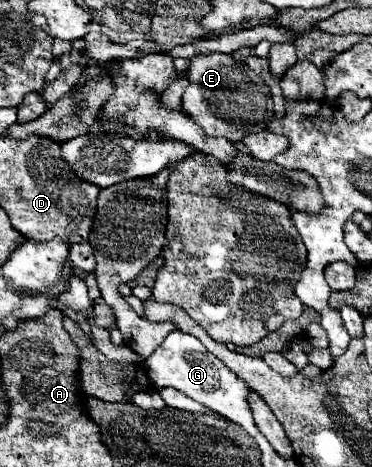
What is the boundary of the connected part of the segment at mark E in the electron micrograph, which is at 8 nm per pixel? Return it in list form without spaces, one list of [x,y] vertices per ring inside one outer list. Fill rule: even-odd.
[[[198,53],[198,55],[190,57],[188,63],[190,65],[188,65],[188,71],[184,71],[184,77],[190,81],[190,85],[182,93],[182,109],[208,135],[224,137],[228,141],[240,141],[246,133],[256,133],[258,129],[264,129],[266,127],[264,123],[274,117],[272,99],[270,99],[268,91],[262,91],[262,89],[266,89],[262,77],[258,73],[254,73],[244,61],[238,61],[232,55],[224,55],[224,53]],[[238,97],[248,97],[250,103],[240,103],[240,105],[250,105],[250,107],[244,107],[242,111],[238,111],[238,105],[236,105],[236,109],[234,109],[234,99],[238,99]]]

